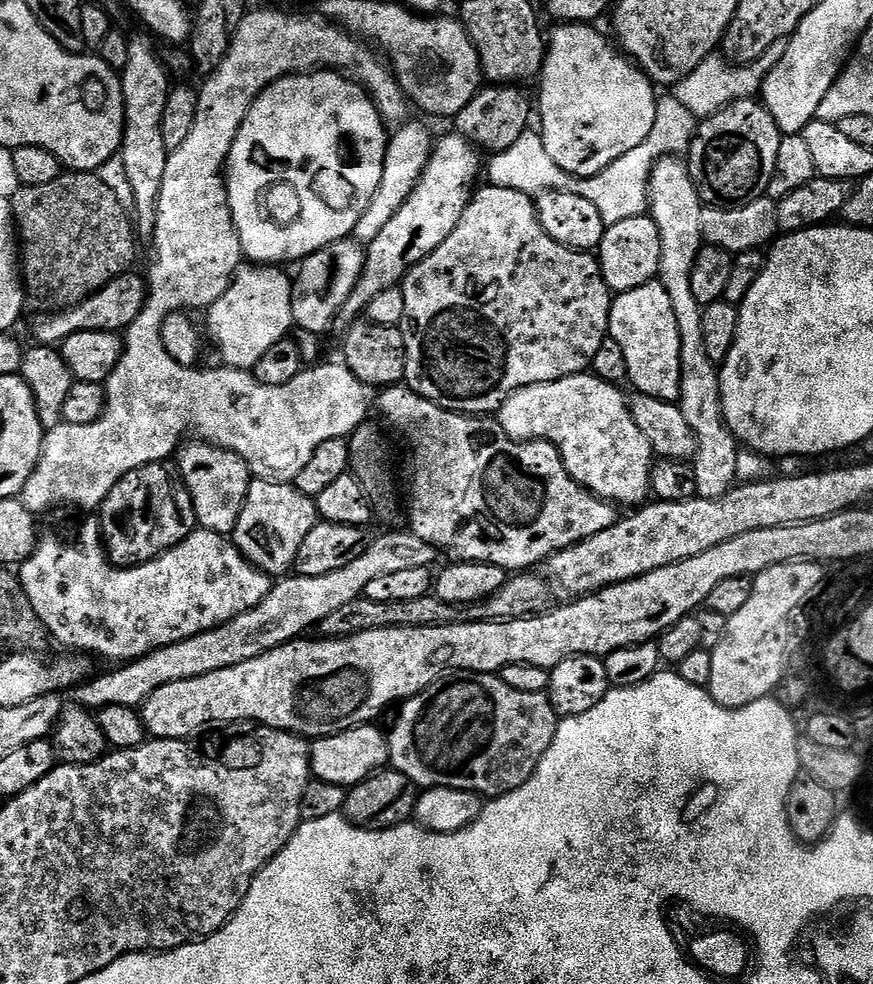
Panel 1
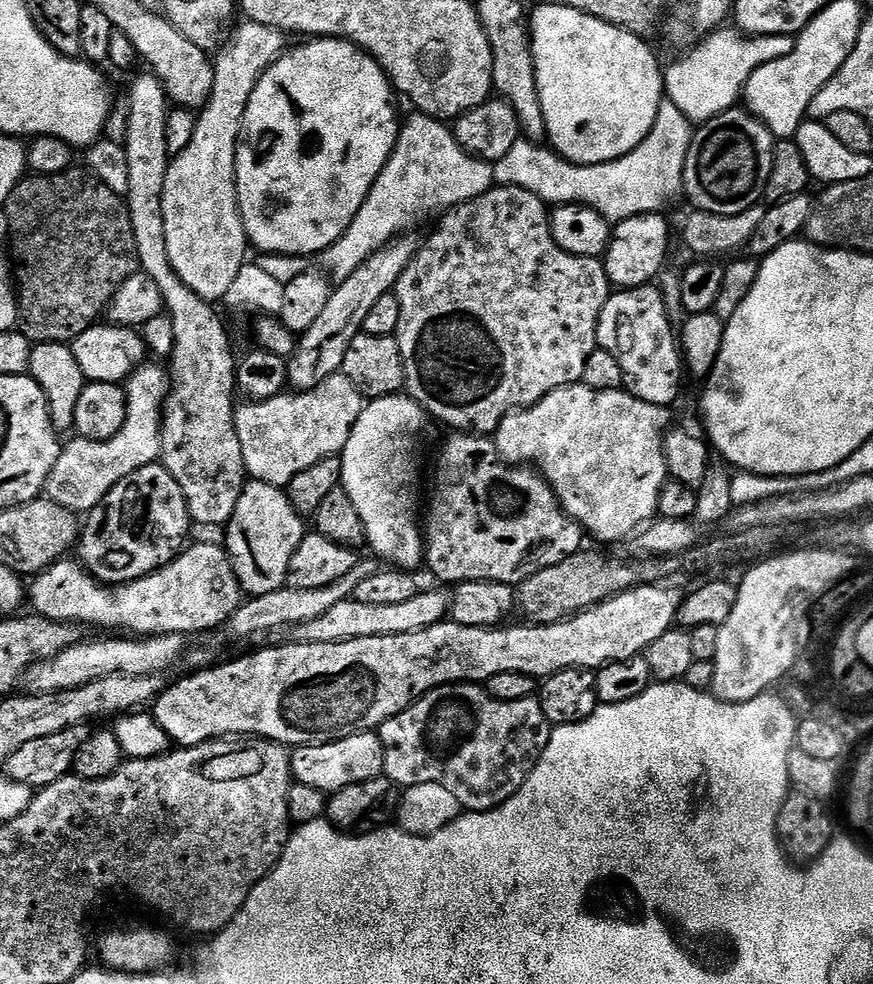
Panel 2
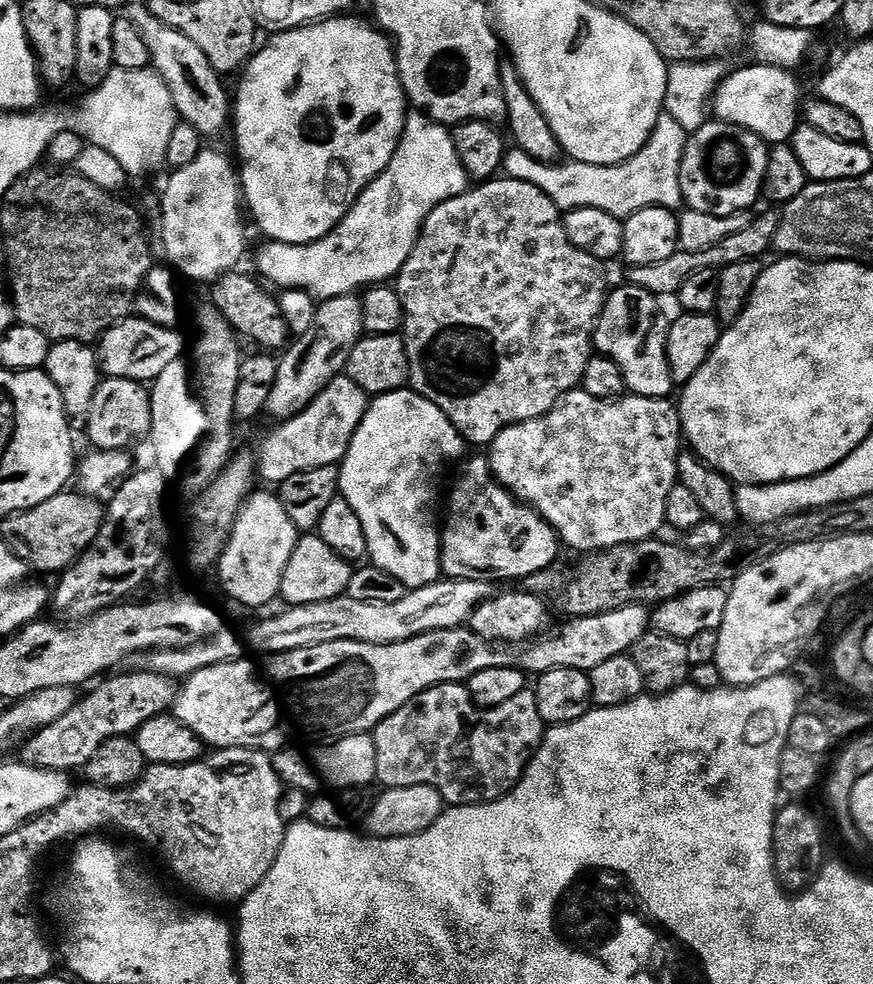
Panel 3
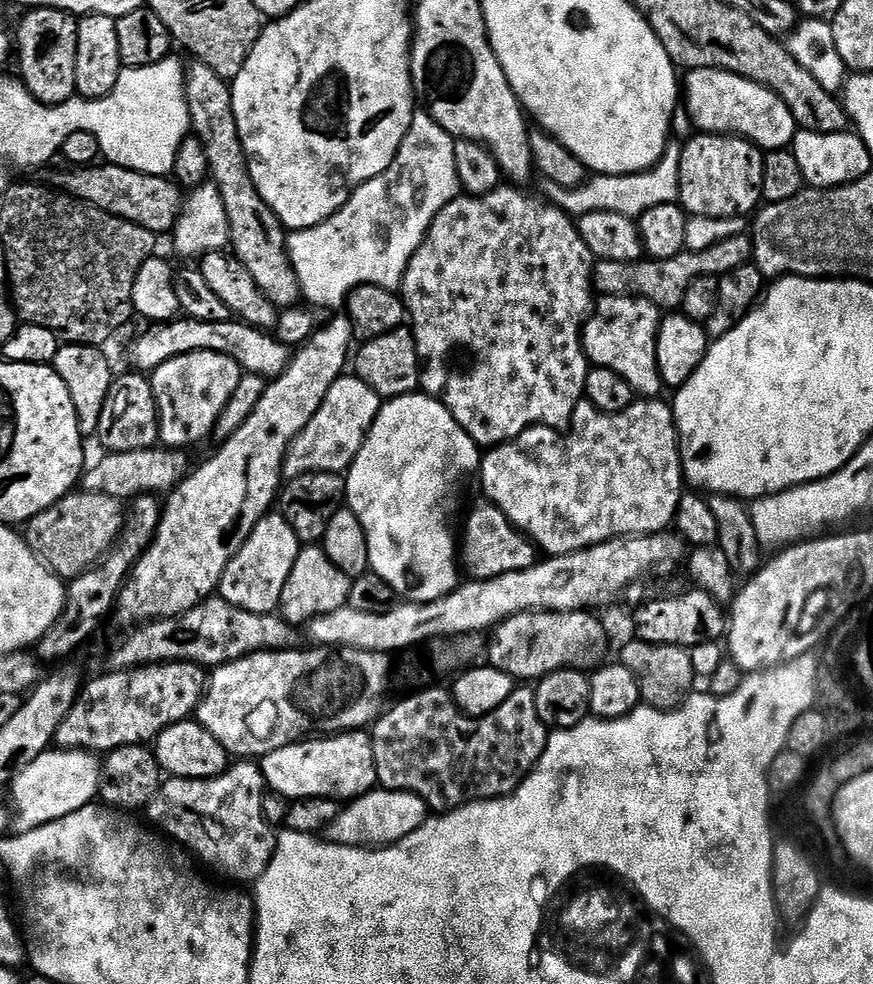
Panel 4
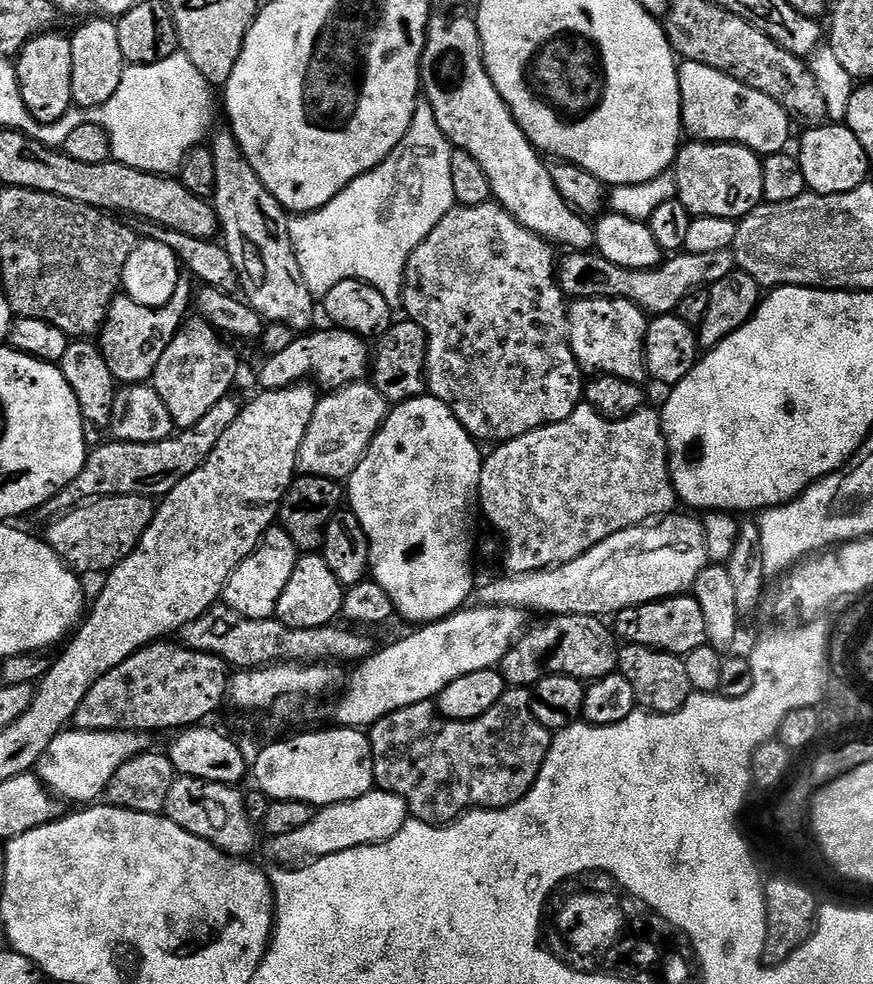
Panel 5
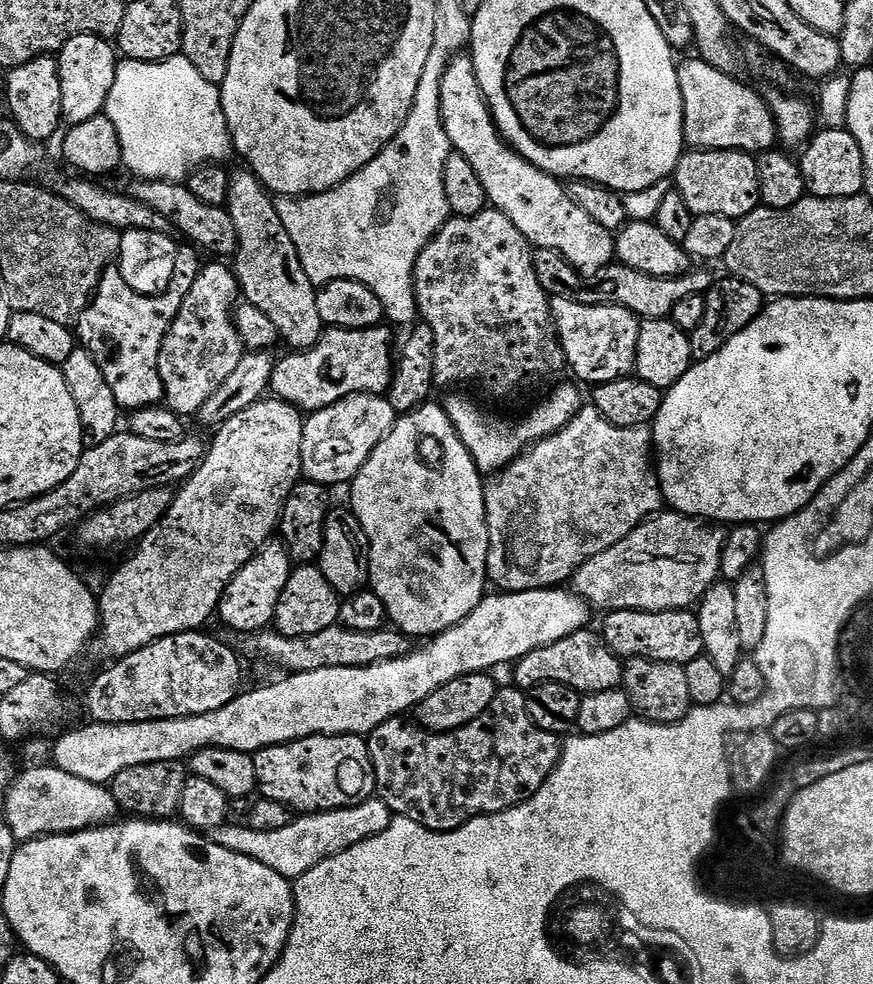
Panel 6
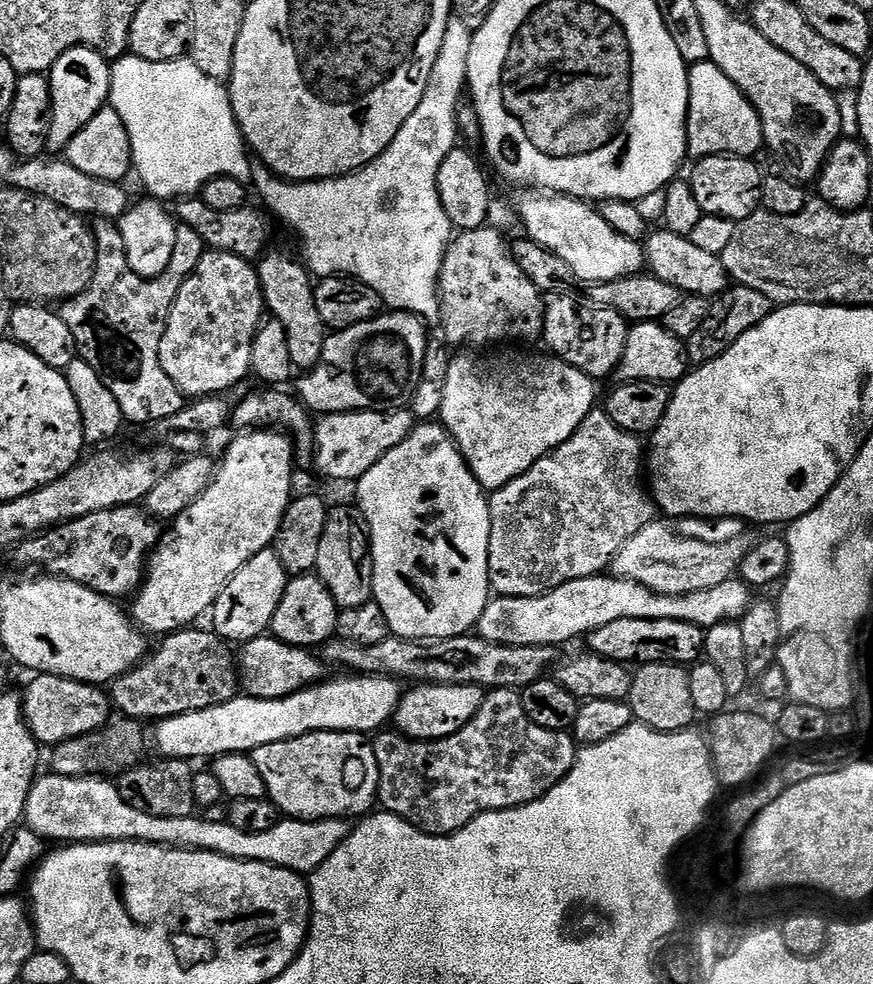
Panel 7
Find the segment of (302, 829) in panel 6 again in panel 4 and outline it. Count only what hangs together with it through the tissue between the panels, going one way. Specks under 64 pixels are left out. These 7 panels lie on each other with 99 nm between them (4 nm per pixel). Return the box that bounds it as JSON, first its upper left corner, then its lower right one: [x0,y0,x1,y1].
[326,787,429,848]

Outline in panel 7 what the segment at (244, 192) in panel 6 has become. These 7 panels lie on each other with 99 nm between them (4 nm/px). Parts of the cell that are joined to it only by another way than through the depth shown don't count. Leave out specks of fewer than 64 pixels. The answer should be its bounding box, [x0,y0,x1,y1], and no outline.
[258,252,326,370]

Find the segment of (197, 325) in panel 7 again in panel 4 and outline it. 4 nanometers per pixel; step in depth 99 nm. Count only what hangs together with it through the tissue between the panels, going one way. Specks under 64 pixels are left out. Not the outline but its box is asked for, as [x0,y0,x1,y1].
[150,352,241,450]

